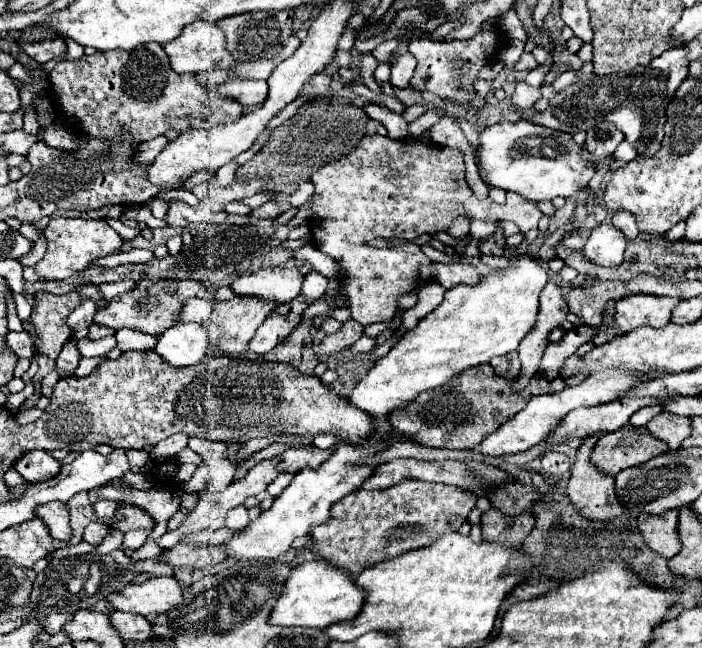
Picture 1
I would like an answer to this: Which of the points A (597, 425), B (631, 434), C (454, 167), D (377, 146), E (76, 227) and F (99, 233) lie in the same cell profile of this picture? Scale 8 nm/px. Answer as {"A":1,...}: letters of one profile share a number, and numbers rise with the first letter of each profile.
{"A":1,"B":2,"C":3,"D":3,"E":4,"F":4}

